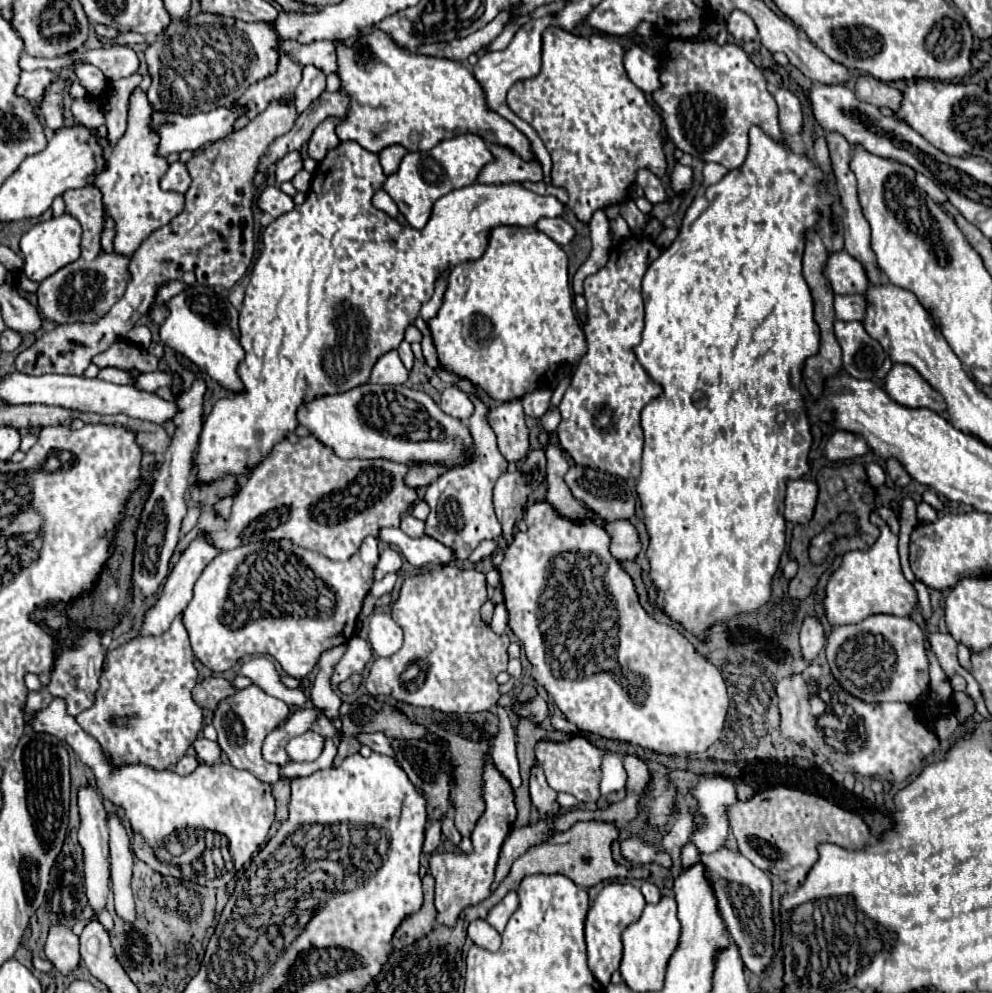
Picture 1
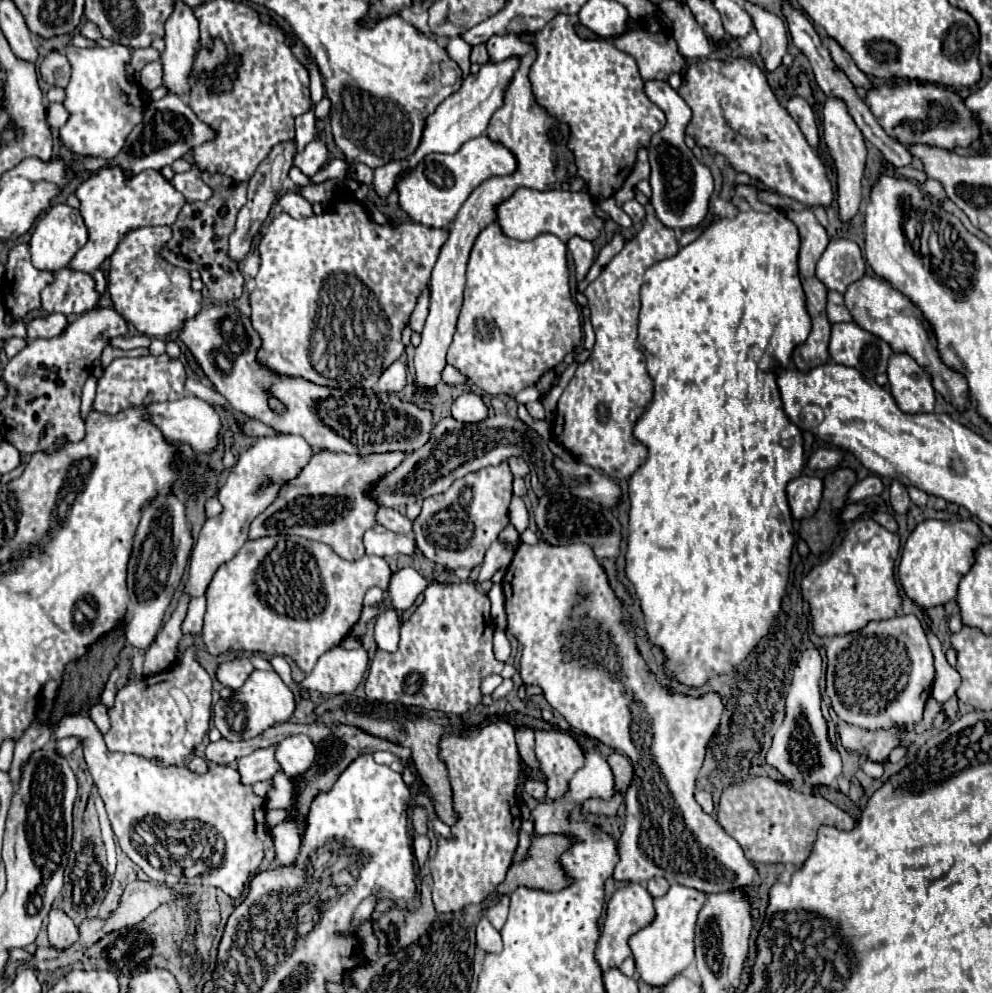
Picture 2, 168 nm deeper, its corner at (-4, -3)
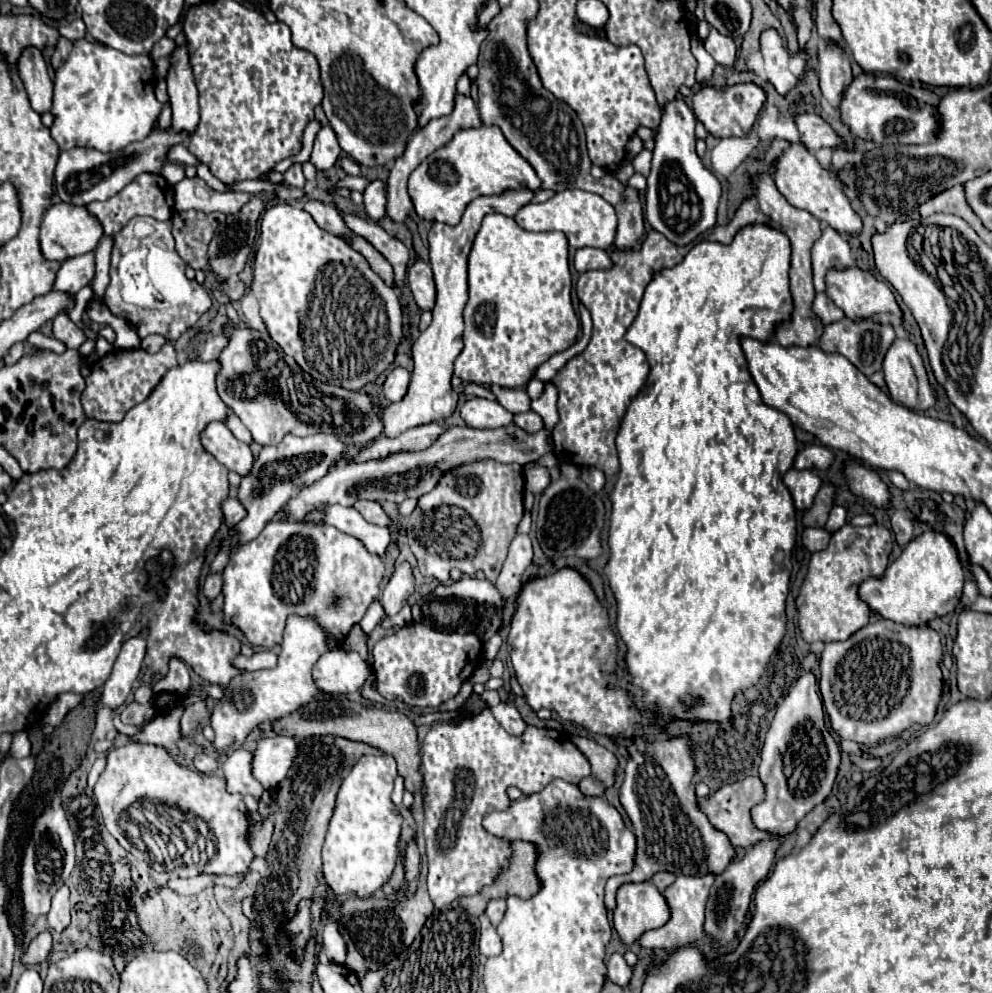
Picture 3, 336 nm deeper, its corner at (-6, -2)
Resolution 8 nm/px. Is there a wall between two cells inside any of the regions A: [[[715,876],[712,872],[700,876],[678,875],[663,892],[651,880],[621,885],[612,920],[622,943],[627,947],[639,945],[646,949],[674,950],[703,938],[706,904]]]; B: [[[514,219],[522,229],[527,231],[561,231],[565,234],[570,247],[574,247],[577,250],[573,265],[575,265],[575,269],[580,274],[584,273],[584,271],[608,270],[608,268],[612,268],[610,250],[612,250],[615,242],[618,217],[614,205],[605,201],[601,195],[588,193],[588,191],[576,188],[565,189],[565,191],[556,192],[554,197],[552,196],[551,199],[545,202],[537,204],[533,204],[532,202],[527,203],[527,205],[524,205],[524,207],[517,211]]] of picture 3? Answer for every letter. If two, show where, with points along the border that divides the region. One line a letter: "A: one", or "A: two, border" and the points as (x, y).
A: two, border (662, 892), (668, 905), (670, 916), (660, 926), (647, 930), (637, 940), (637, 944)
B: two, border (576, 249), (583, 246), (593, 246), (603, 248), (609, 252)

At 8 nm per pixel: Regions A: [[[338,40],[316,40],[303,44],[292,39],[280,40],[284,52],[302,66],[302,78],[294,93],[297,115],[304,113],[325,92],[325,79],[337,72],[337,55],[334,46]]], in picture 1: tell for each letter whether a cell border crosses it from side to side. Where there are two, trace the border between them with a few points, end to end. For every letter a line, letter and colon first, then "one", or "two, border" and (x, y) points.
A: two, border (302, 68), (307, 64), (312, 64), (325, 76)

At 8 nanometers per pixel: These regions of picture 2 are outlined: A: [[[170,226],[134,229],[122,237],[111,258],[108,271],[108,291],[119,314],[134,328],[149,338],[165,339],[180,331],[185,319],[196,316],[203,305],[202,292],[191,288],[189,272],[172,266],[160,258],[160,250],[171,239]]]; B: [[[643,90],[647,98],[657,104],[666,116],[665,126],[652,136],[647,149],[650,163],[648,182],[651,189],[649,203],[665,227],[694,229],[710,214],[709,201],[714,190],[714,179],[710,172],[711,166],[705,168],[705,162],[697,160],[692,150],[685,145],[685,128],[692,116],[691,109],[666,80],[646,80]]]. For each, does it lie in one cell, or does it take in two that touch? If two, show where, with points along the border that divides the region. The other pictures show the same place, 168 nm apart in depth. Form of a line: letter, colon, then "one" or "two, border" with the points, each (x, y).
A: one
B: one

